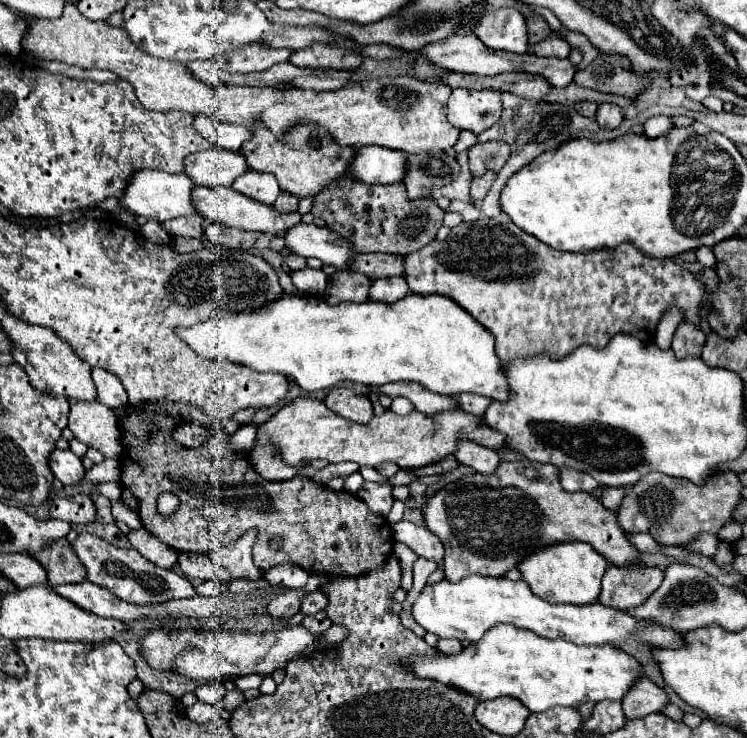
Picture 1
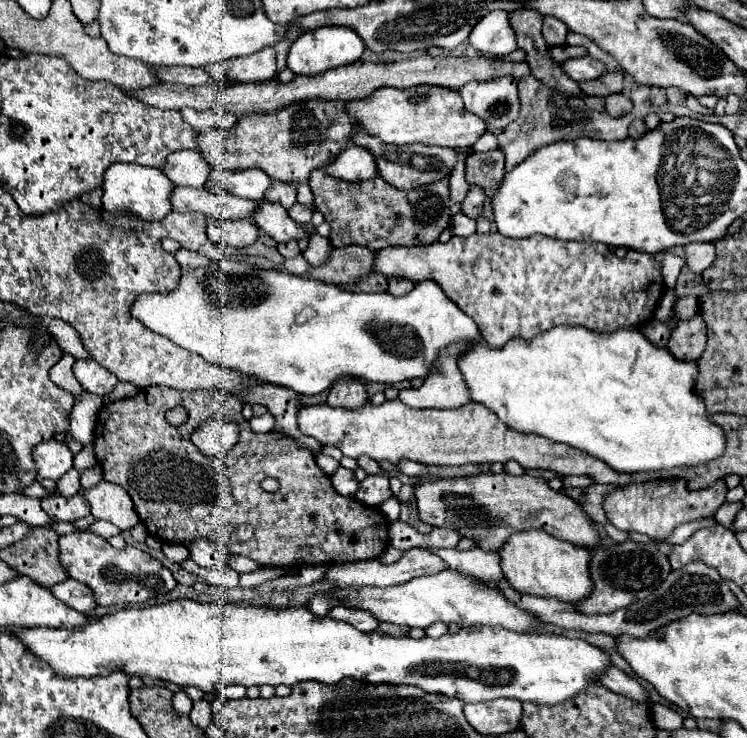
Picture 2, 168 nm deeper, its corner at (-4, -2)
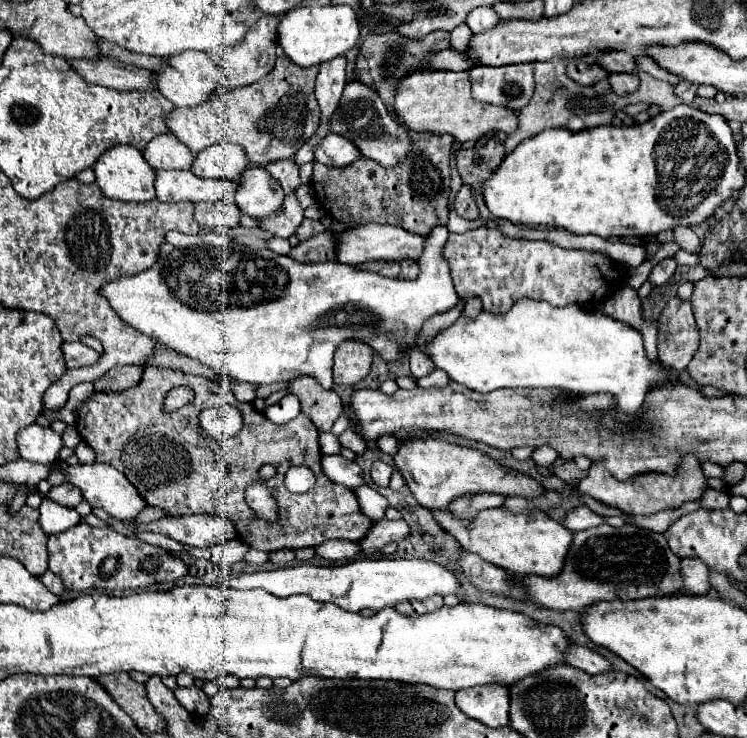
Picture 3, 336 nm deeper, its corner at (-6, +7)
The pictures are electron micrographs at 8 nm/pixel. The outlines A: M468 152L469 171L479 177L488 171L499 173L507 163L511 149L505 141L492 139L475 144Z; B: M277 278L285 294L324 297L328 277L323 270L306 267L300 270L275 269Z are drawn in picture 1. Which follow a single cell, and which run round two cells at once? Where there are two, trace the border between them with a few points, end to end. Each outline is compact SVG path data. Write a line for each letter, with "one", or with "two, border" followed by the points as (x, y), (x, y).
A: one
B: two, border (288, 270), (287, 273), (290, 281), (306, 295)

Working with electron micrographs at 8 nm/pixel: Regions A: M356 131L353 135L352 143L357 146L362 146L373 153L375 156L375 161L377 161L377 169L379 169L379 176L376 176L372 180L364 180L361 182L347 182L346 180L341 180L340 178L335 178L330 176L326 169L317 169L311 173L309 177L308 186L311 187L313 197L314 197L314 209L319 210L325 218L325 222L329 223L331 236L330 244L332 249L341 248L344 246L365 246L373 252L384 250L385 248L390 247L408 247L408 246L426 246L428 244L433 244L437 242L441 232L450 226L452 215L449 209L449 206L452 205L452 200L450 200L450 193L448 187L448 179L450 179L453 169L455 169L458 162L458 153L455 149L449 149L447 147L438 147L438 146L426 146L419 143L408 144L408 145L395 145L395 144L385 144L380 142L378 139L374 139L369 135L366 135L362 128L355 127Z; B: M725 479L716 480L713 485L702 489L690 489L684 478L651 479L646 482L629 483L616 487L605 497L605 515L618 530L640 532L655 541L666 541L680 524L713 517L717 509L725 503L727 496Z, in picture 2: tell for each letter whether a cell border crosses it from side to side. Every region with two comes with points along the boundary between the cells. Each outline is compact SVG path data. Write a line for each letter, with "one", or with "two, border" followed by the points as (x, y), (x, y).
A: two, border (379, 176), (393, 186), (406, 191), (429, 183), (439, 182), (445, 178), (447, 179)
B: one

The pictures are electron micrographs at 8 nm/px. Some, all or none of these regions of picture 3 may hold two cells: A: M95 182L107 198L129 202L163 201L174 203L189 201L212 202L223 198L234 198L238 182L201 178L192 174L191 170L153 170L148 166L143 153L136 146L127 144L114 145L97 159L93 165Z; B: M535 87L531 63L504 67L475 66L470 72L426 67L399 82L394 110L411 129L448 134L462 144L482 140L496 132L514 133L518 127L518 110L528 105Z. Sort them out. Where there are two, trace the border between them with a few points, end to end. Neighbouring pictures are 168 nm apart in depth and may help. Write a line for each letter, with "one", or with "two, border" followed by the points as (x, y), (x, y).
A: two, border (154, 170), (153, 186), (156, 199)
B: two, border (470, 72), (471, 94), (476, 99), (491, 104), (513, 107), (517, 110)

